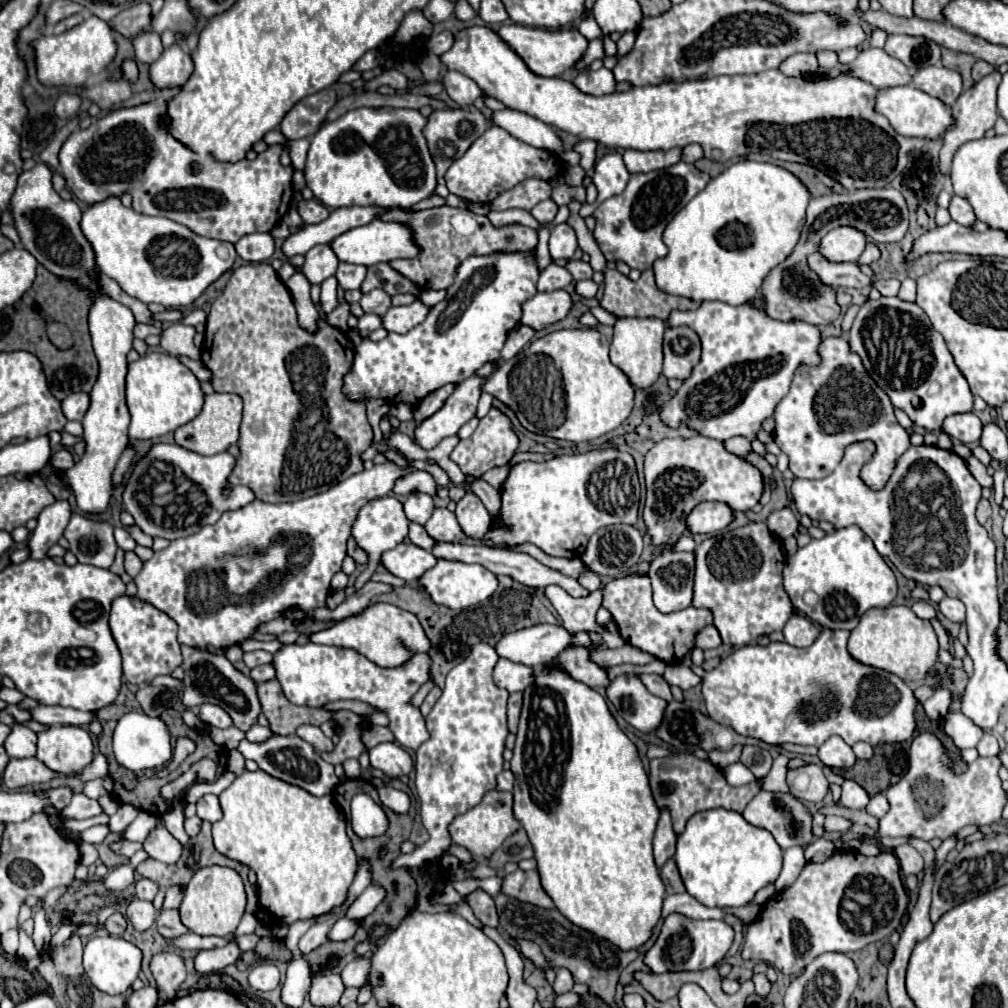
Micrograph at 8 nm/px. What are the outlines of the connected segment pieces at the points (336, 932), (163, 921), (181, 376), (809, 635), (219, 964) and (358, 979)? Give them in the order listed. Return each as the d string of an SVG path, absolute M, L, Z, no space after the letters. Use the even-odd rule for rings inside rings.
M340 918L340 920L336 920L334 926L330 928L328 940L330 940L330 942L342 942L342 940L348 940L348 938L354 936L356 928L358 928L358 922L348 920L348 918Z
M162 910L162 914L156 920L156 928L158 932L170 942L176 936L182 936L186 932L190 932L182 922L180 922L180 912L178 910Z
M150 352L128 364L126 374L126 404L130 412L130 438L150 440L164 436L178 426L196 418L204 404L198 378L176 356L166 352Z
M792 614L784 626L784 638L792 646L810 646L820 636L820 626L802 614Z
M230 940L228 946L224 948L214 948L214 950L200 950L196 954L196 970L200 974L212 974L212 972L222 972L228 964L234 964L240 958L242 950L238 948L236 940Z
M360 956L360 958L354 958L344 970L342 970L342 982L344 982L344 986L348 988L348 986L356 986L356 988L360 988L364 982L366 982L366 976L370 974L370 958L364 958L364 956Z

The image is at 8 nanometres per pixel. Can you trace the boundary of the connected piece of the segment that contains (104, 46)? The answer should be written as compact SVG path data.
M88 16L82 24L74 26L72 30L54 36L46 34L34 42L36 50L36 66L38 66L38 80L46 86L84 86L86 80L94 74L106 70L106 66L114 60L118 46L114 38L114 30L108 22L96 16Z

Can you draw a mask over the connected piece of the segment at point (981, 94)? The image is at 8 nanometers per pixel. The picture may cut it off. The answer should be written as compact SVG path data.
M992 72L988 76L984 76L980 82L976 82L970 90L962 92L960 98L956 100L956 104L952 106L952 118L954 124L948 128L948 134L944 134L942 138L942 150L940 150L940 172L948 174L950 172L950 164L952 164L952 156L954 152L970 140L978 140L986 134L986 130L994 128L994 122L998 120L998 112L996 112L996 88L1000 84L1000 72Z

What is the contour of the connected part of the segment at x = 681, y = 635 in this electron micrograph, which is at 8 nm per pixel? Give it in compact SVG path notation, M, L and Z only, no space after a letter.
M630 572L622 578L614 578L602 586L602 596L604 596L602 606L612 614L612 620L616 622L620 636L630 646L644 650L666 664L680 664L686 652L694 648L696 634L704 626L712 624L712 612L694 606L688 606L672 614L660 614L660 610L656 610L652 602L652 588L648 574Z

